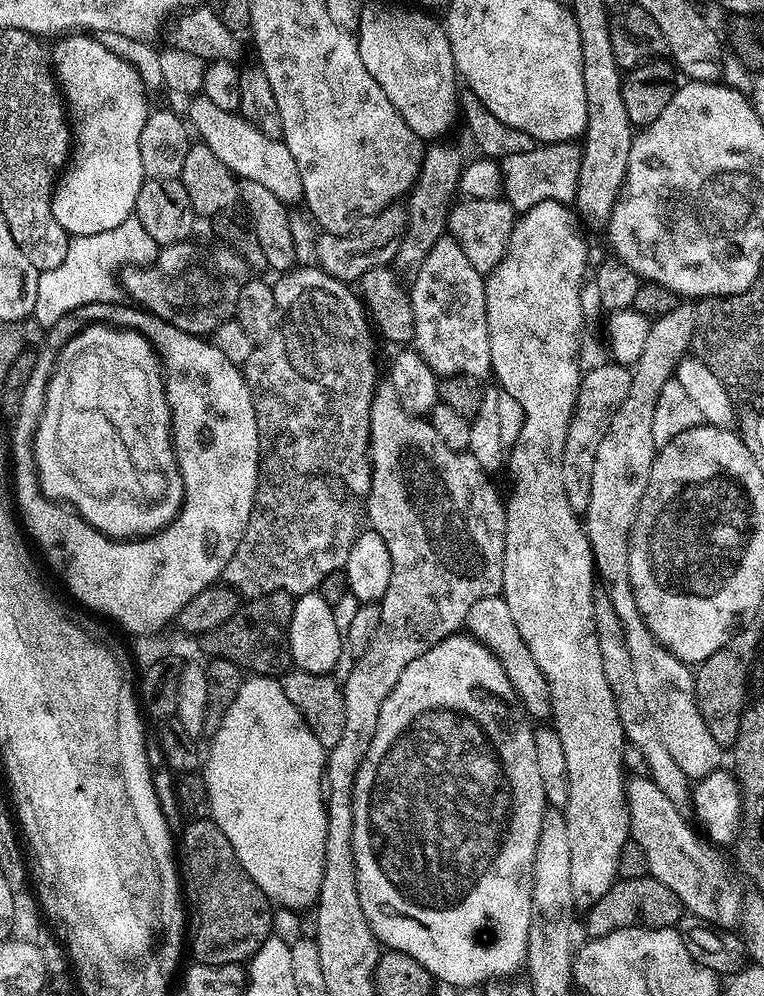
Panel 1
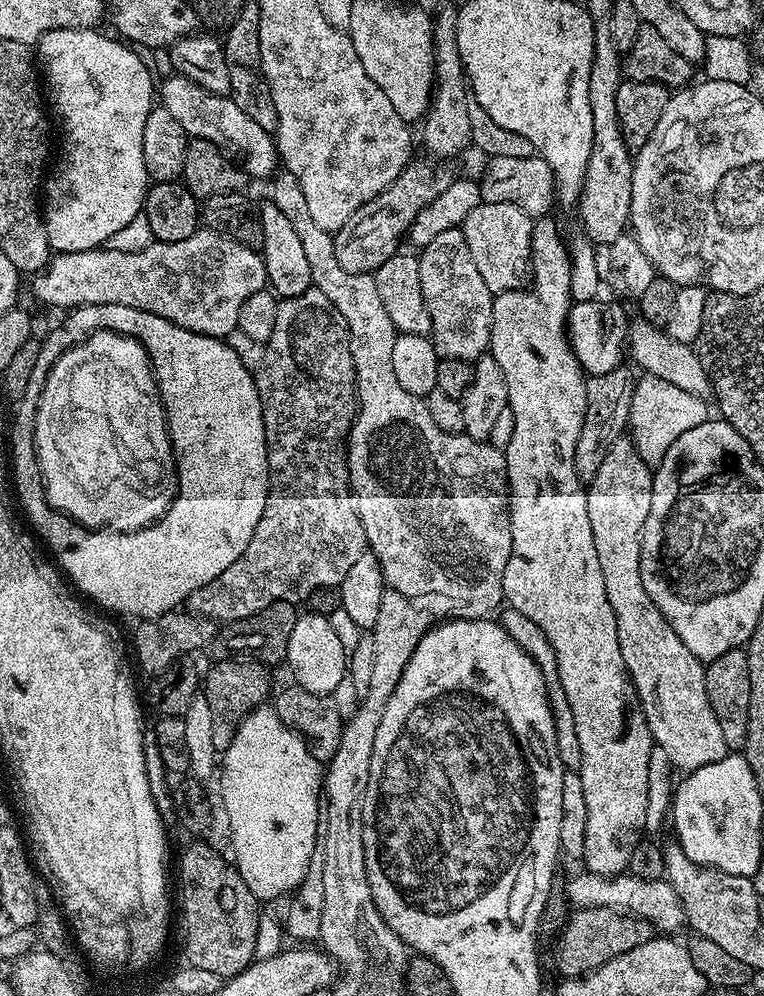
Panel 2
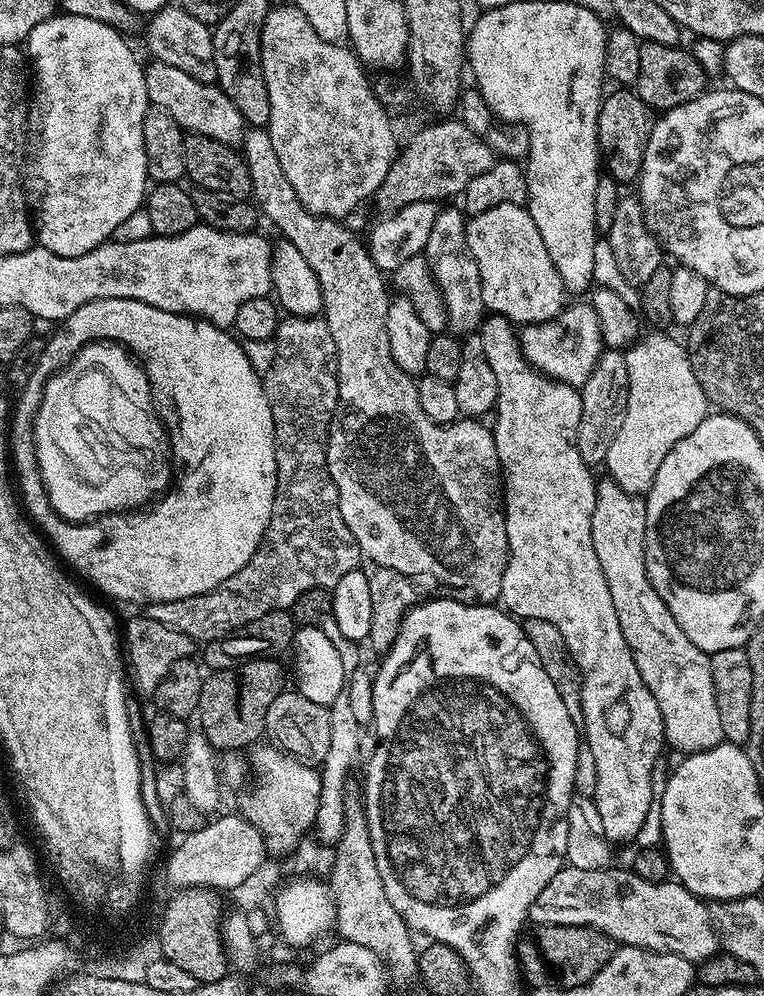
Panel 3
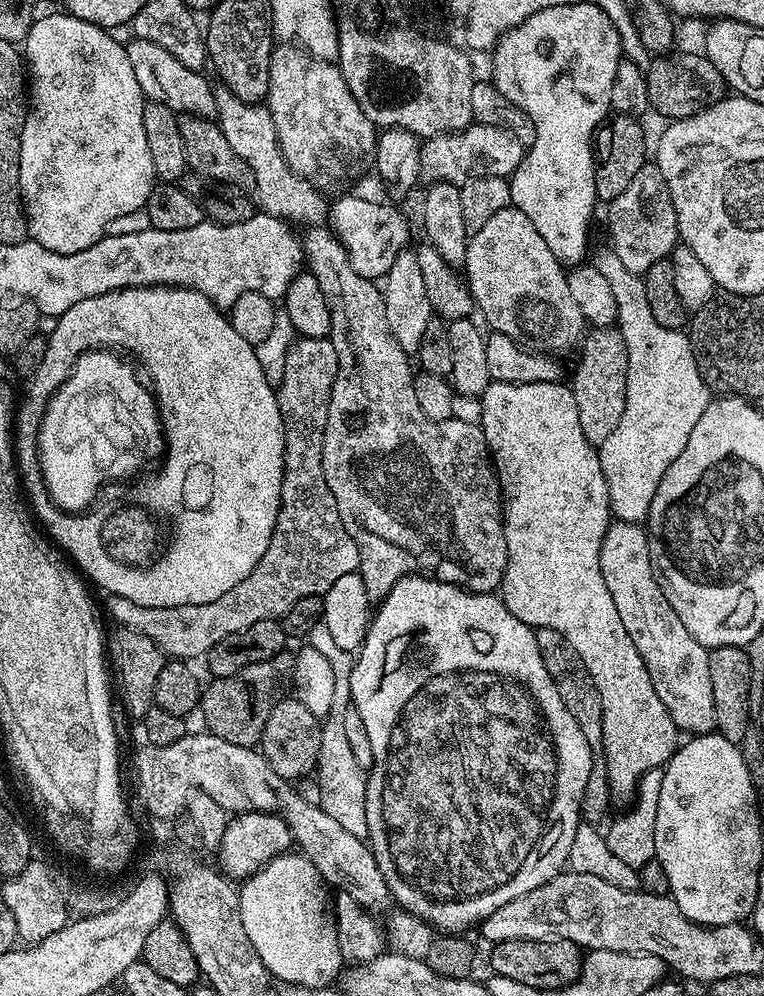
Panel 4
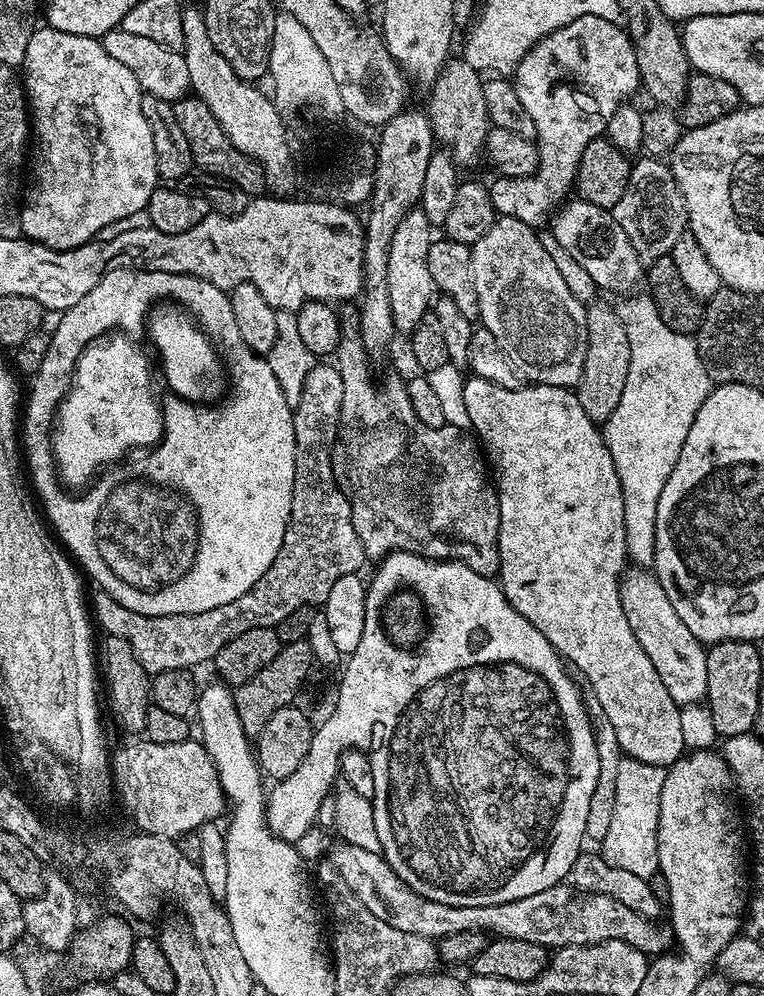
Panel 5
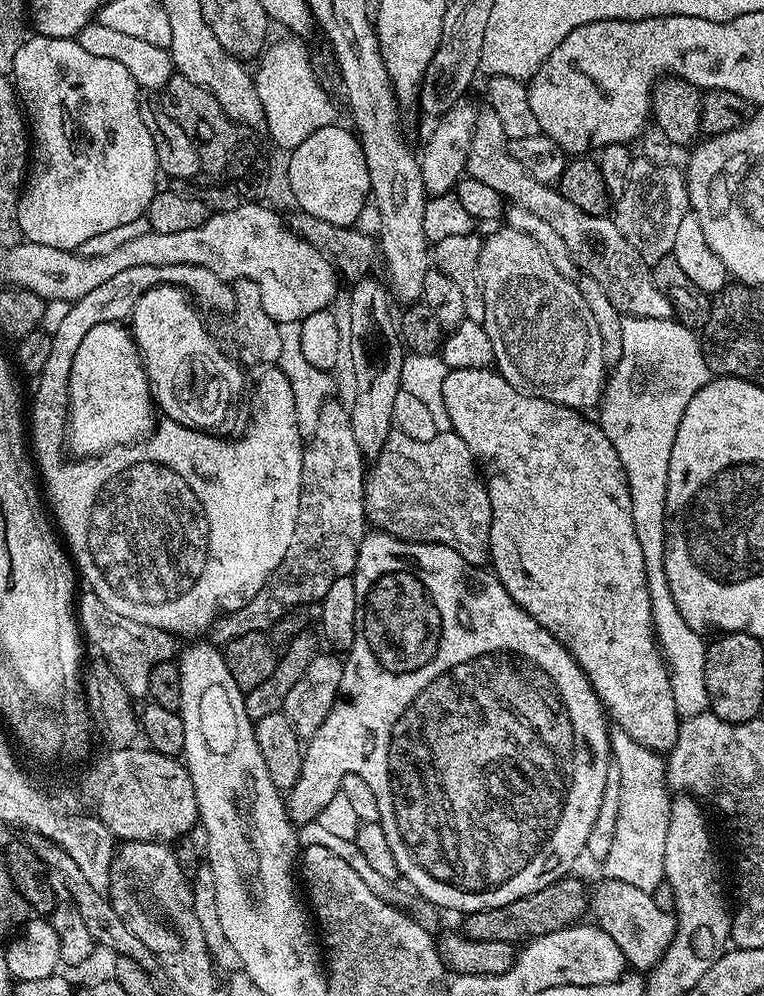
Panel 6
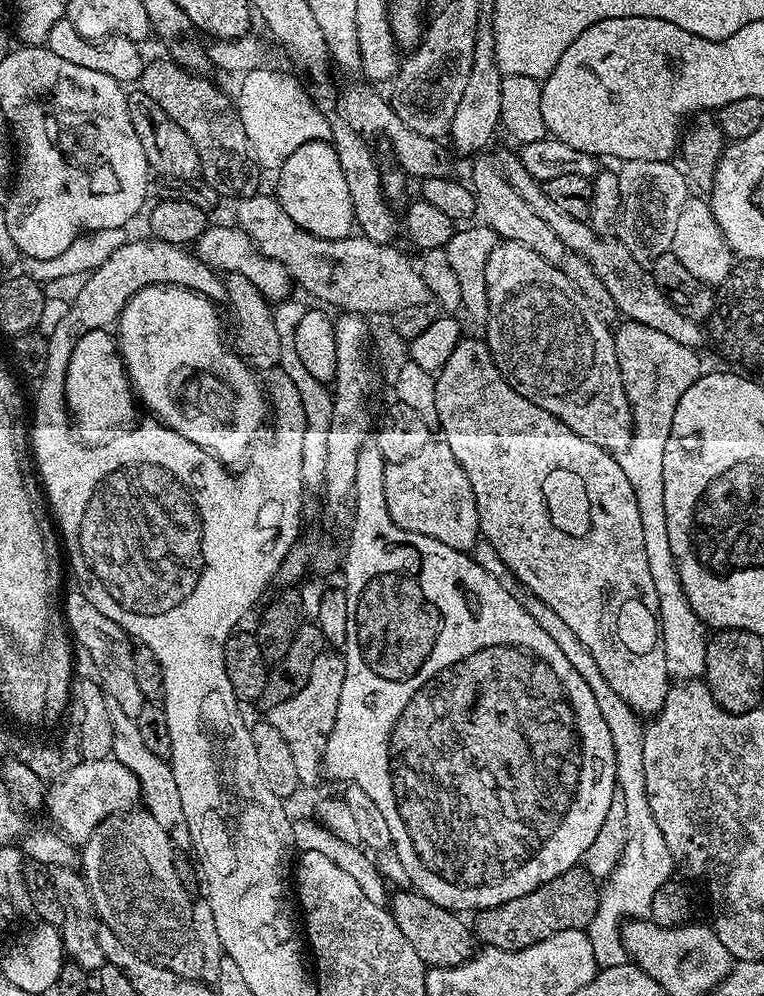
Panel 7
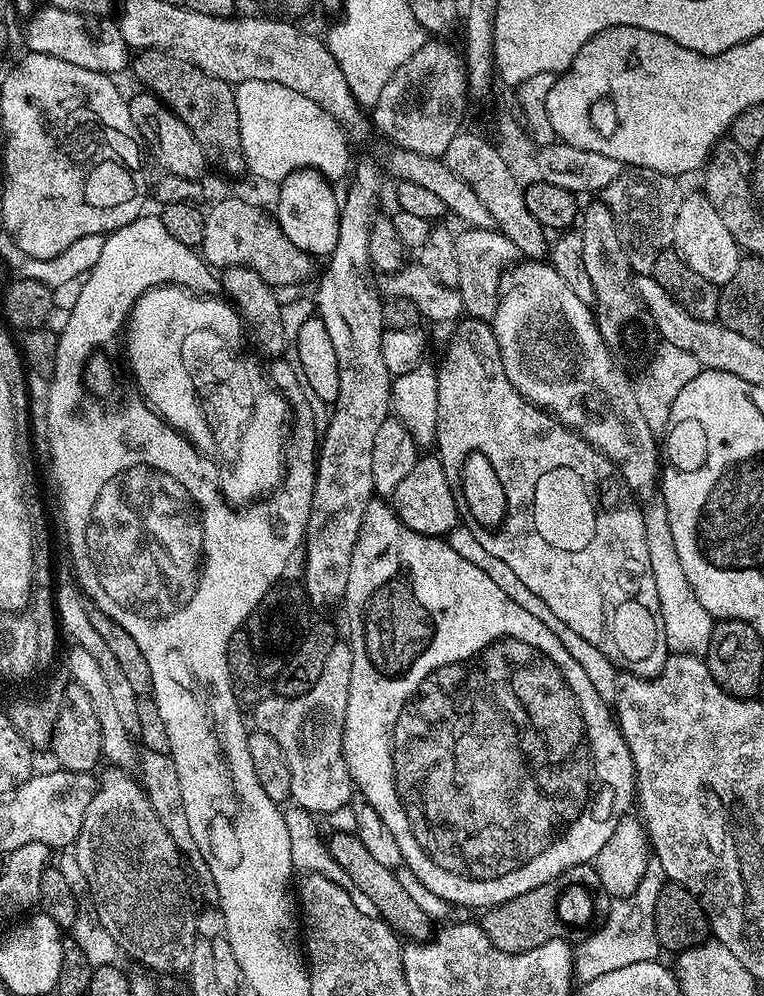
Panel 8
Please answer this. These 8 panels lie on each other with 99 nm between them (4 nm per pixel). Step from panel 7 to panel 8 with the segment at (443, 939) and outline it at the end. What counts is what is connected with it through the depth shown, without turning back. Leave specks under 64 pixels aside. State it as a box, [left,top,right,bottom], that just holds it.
[326,830,434,942]

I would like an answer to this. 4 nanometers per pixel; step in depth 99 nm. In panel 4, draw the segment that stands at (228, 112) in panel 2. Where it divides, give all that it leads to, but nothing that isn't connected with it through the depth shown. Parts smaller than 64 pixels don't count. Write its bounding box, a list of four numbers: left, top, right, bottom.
[126,38,216,116]

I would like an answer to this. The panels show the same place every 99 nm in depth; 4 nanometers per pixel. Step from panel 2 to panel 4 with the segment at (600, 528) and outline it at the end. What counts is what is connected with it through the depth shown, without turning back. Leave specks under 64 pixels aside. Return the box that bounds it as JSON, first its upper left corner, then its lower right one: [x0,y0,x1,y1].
[600,519,716,734]

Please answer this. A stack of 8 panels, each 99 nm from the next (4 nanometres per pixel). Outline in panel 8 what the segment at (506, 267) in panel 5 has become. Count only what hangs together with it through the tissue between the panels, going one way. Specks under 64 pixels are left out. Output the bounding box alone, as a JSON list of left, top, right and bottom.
[490,259,662,501]

